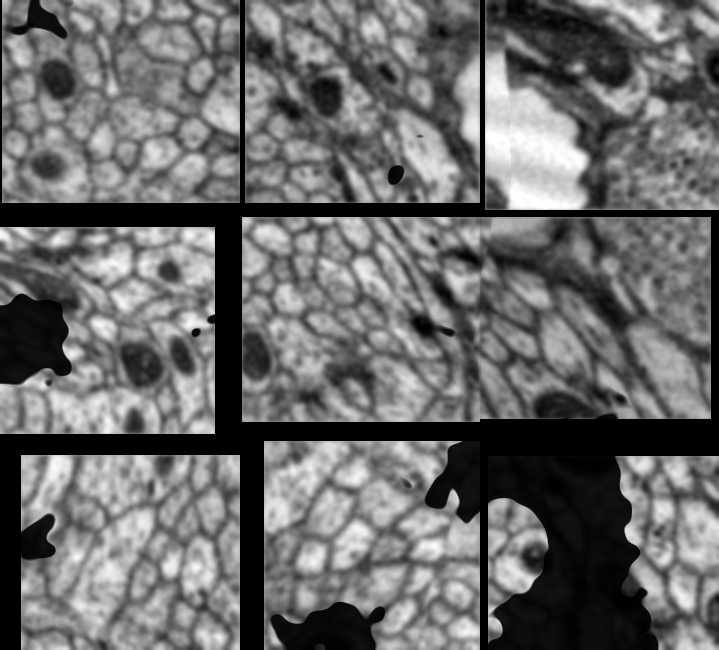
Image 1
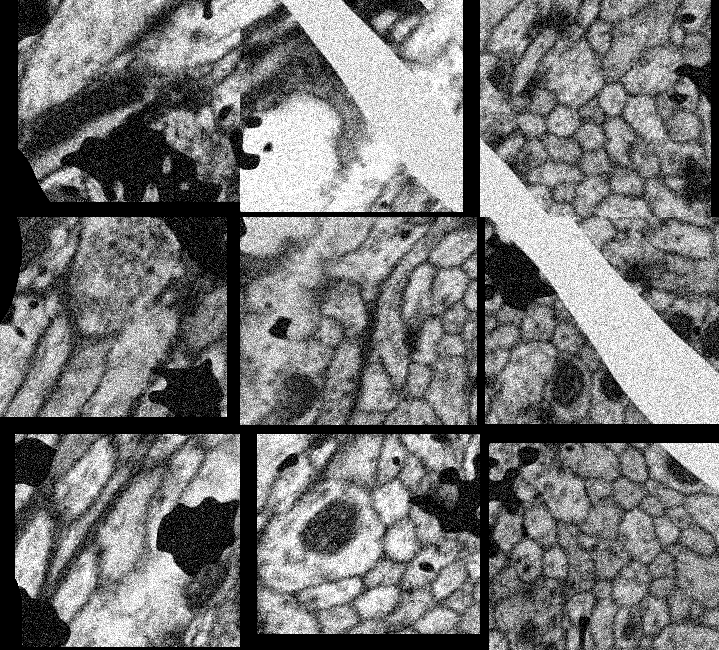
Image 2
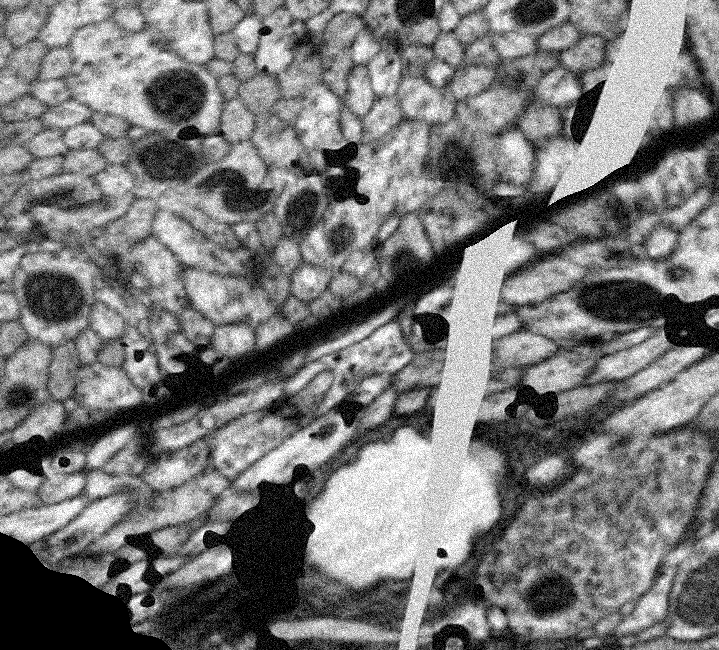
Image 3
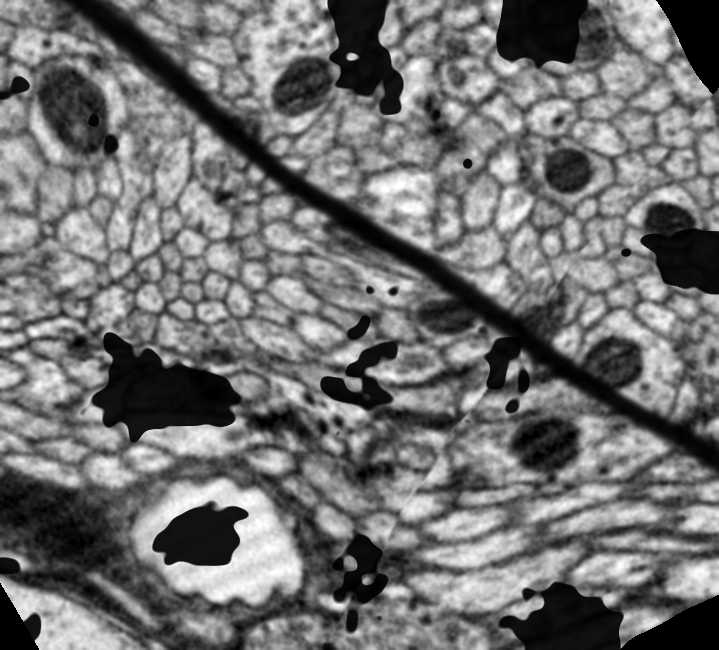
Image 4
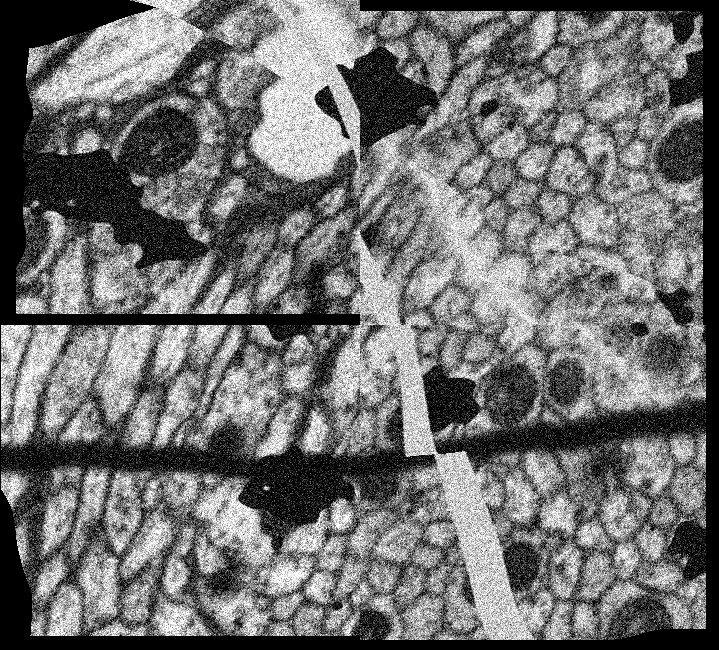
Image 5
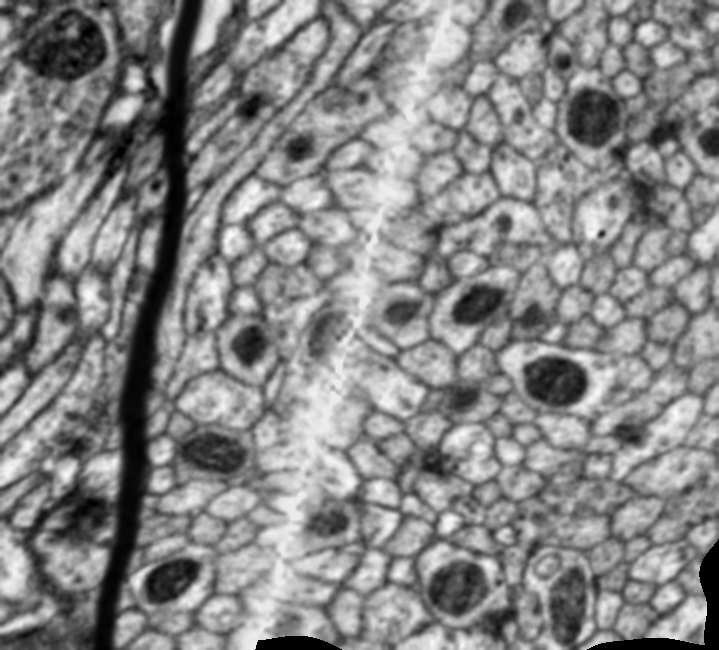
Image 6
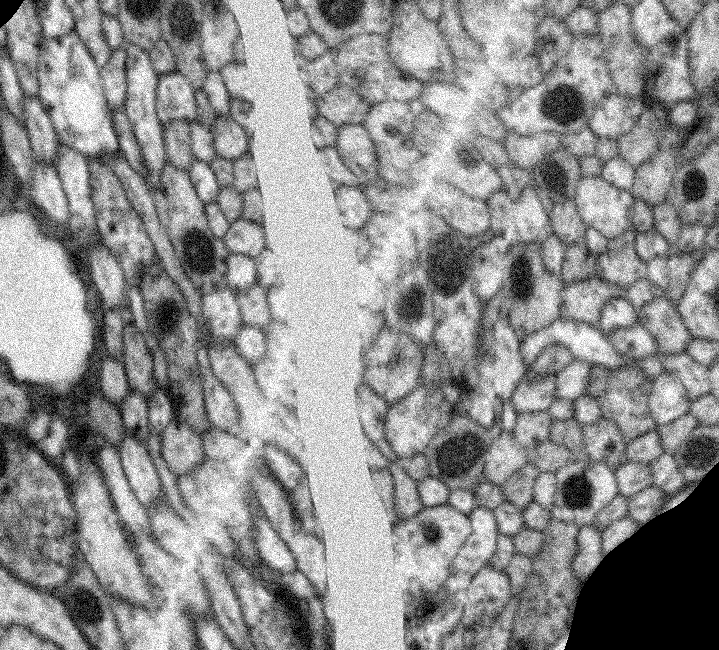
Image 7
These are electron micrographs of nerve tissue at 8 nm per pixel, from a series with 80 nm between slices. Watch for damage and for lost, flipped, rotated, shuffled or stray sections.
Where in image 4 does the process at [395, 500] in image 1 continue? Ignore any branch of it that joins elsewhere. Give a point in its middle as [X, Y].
[481, 249]

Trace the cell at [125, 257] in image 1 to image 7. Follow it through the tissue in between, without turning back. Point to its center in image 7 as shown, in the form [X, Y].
[344, 105]

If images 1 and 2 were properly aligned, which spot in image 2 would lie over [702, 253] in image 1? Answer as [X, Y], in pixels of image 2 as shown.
[91, 261]

